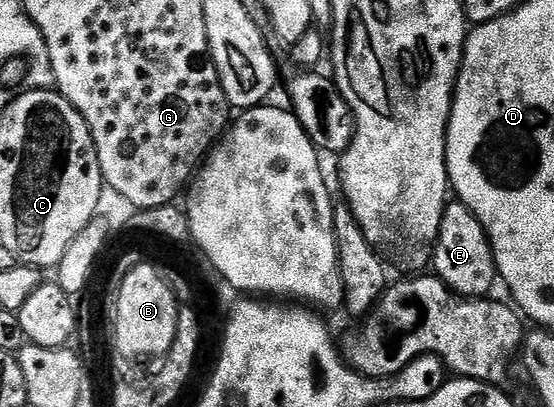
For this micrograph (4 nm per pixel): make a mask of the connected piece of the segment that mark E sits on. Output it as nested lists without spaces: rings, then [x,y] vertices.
[[[452,200],[441,215],[441,231],[435,240],[433,250],[434,276],[440,277],[451,291],[464,299],[483,299],[494,285],[497,285],[495,256],[487,233],[479,225],[479,220],[461,204]]]

